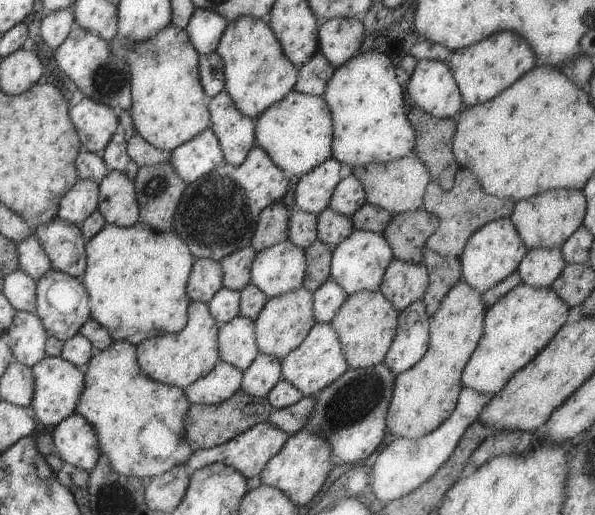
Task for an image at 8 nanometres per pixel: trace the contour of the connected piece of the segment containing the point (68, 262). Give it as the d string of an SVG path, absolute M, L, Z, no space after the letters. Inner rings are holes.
M56 217L47 224L38 225L35 237L53 270L81 279L86 268L86 255L79 226Z

